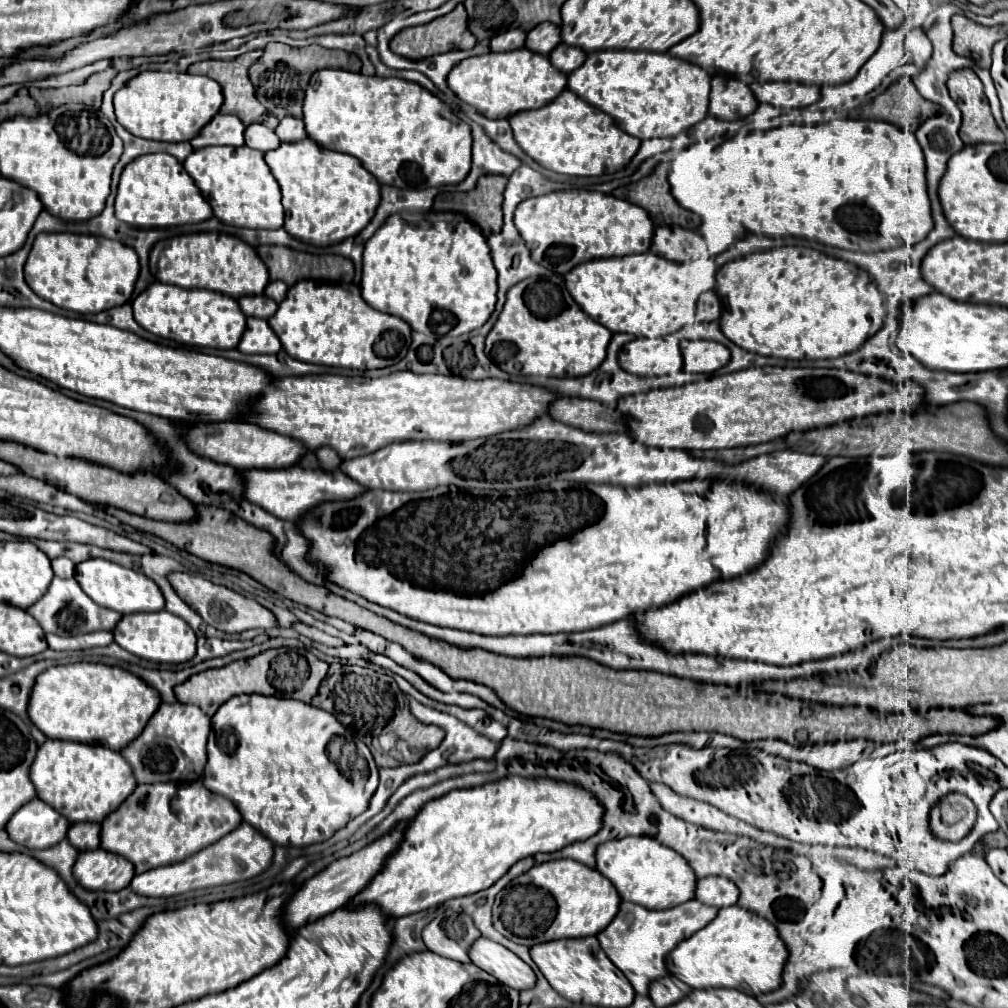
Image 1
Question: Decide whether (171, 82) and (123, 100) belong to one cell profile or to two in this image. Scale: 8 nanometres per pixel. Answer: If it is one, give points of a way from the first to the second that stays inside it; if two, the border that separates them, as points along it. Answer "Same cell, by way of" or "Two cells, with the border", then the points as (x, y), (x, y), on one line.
Same cell, by way of (126, 104)

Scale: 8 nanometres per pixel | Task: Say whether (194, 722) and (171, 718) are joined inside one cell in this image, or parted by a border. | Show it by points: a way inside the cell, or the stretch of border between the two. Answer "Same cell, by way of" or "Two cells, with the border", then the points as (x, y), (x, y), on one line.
Same cell, by way of (182, 723)

